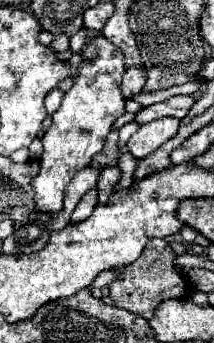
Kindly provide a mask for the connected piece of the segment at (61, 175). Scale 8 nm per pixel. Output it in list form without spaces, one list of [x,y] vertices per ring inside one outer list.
[[[96,36],[82,50],[82,66],[74,78],[74,86],[64,94],[62,106],[52,114],[52,124],[42,138],[44,152],[40,156],[40,174],[32,180],[32,188],[36,192],[36,210],[50,214],[60,212],[66,184],[76,172],[90,166],[92,156],[102,150],[112,124],[124,114],[126,100],[120,94],[124,72],[126,64],[122,50],[110,44],[104,36]]]

